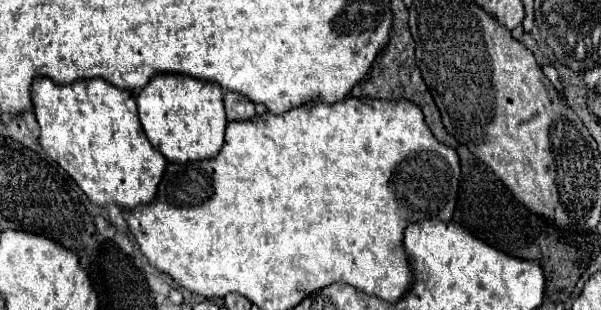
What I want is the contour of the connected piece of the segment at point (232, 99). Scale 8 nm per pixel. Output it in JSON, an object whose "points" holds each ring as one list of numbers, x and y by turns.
{"points":[[226,92,224,96,224,106,226,106,226,116,230,122,236,122,236,120,252,120,256,114,254,114,254,104,240,96,240,94,234,94,234,92]]}

